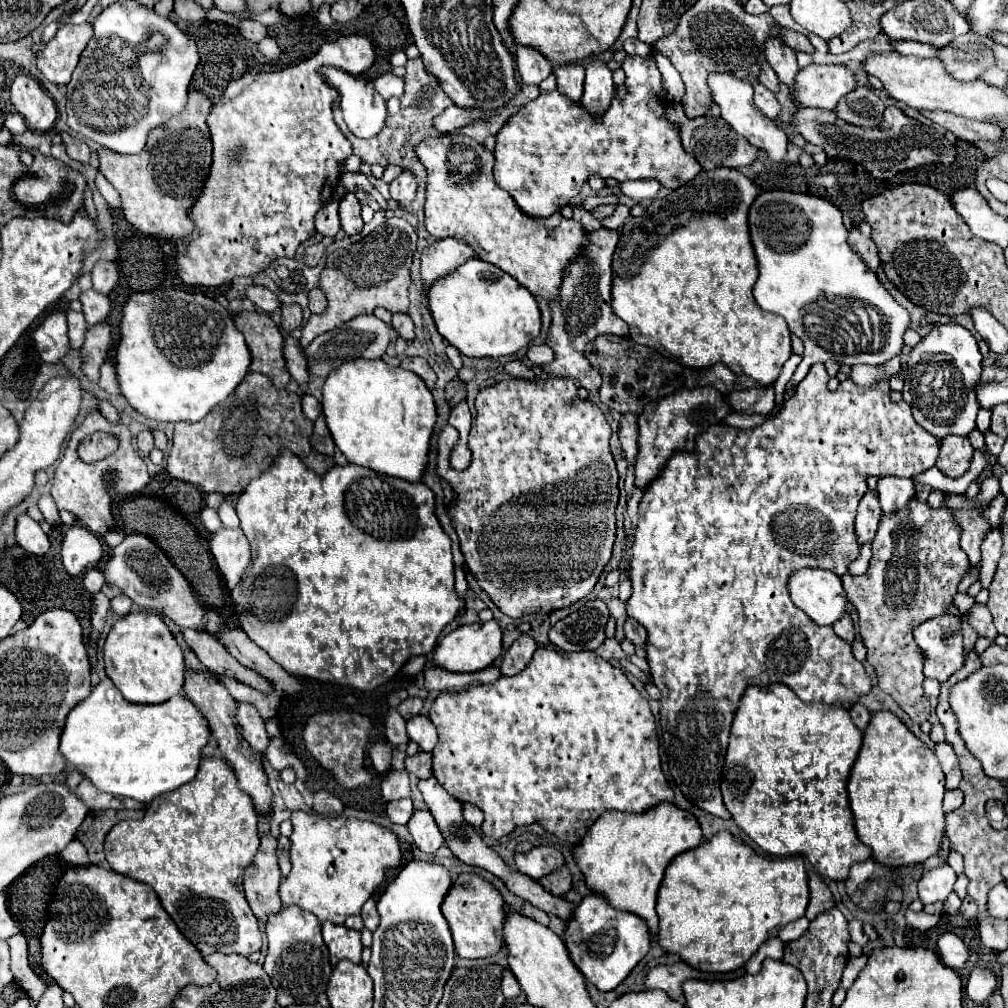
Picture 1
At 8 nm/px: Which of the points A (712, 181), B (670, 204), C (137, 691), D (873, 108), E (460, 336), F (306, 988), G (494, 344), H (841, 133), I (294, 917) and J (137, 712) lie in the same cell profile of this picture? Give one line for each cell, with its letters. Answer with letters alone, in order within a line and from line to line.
A B
C
D
E G
F I
H
J

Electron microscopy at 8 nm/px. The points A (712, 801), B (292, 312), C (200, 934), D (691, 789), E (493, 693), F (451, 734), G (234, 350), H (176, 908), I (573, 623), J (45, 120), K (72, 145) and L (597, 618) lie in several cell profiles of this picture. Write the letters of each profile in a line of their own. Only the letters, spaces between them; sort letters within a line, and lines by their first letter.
A D
B
C H
E F
G
I L
J
K

